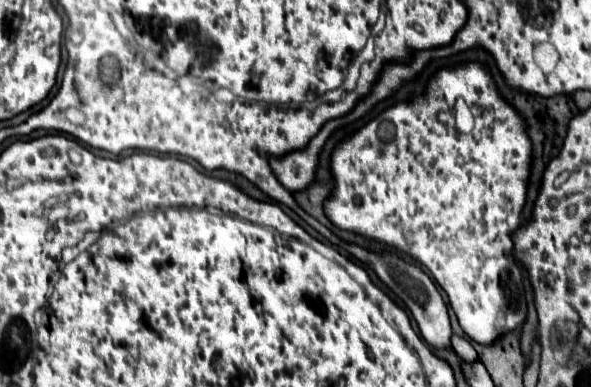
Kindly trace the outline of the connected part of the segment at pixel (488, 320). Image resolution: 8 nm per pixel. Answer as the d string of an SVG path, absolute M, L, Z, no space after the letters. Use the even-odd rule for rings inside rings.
M470 62L470 64L462 64L458 68L444 68L428 82L424 96L418 96L412 102L398 102L396 106L384 110L382 114L378 114L374 120L370 120L366 126L362 126L352 136L348 136L342 144L336 146L336 150L332 154L334 190L332 190L332 196L326 200L326 216L338 228L356 232L356 234L366 236L376 242L384 242L386 246L402 250L410 258L414 258L416 262L426 266L432 272L438 286L442 286L442 290L448 294L452 310L456 312L462 330L478 344L492 344L492 340L496 340L496 336L500 336L502 332L510 332L514 328L522 328L522 324L526 320L526 298L524 298L522 274L520 274L520 268L514 262L514 258L506 256L506 252L510 252L510 248L512 248L510 232L520 226L520 214L522 214L522 208L526 202L526 186L528 186L528 176L530 176L530 156L532 156L532 152L530 152L530 138L526 136L526 124L524 124L522 116L518 116L518 112L508 102L504 102L504 98L498 94L486 66ZM456 98L464 98L464 102L468 104L468 108L474 116L474 130L470 134L462 134L454 126Z

